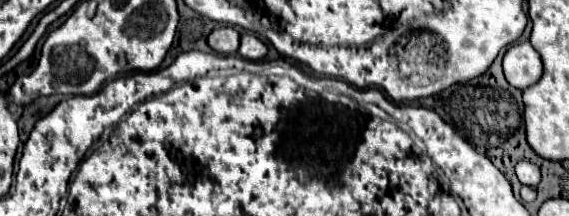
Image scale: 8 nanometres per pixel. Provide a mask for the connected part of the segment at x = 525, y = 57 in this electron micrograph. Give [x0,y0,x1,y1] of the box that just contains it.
[503,41,541,89]

